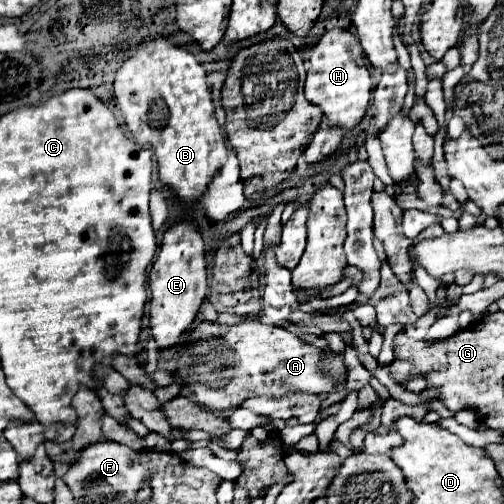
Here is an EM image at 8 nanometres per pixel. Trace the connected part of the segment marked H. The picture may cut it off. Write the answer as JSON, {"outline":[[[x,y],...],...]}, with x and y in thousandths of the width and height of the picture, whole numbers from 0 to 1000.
{"outline":[[[657,58],[645,62],[641,73],[617,93],[605,192],[641,216],[657,248],[700,256],[724,228],[736,181],[750,169],[754,155],[756,139],[740,133],[724,115],[708,73],[688,58]]]}

